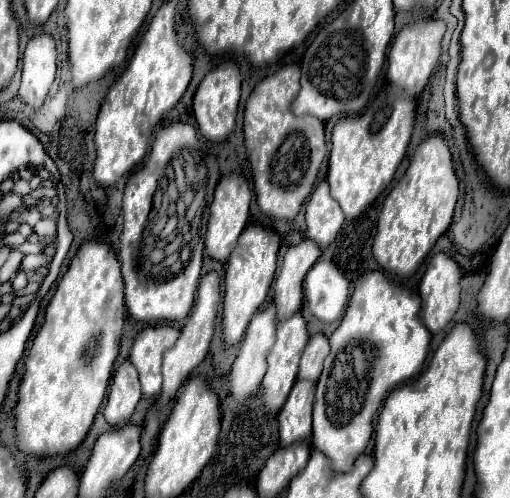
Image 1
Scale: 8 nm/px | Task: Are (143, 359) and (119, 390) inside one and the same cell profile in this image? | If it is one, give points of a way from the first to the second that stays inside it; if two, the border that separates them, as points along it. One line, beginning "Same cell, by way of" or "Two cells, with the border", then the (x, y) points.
Two cells, with the border (129, 358), (129, 360), (136, 366), (136, 369), (138, 370), (139, 380), (141, 383), (141, 392), (143, 397)

